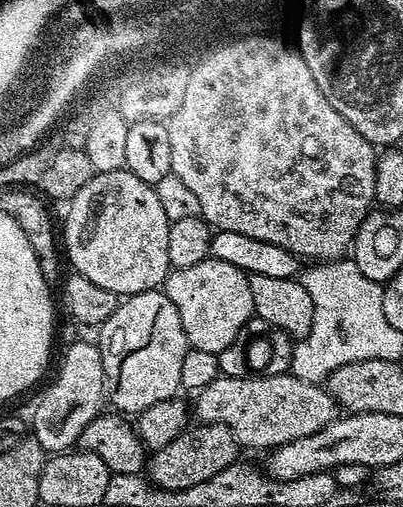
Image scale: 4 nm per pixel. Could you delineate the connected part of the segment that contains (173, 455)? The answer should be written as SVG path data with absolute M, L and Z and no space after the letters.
M193 423L167 447L152 450L147 461L147 477L160 489L179 491L183 487L195 487L195 483L204 483L226 467L238 464L237 452L235 435L226 425Z

